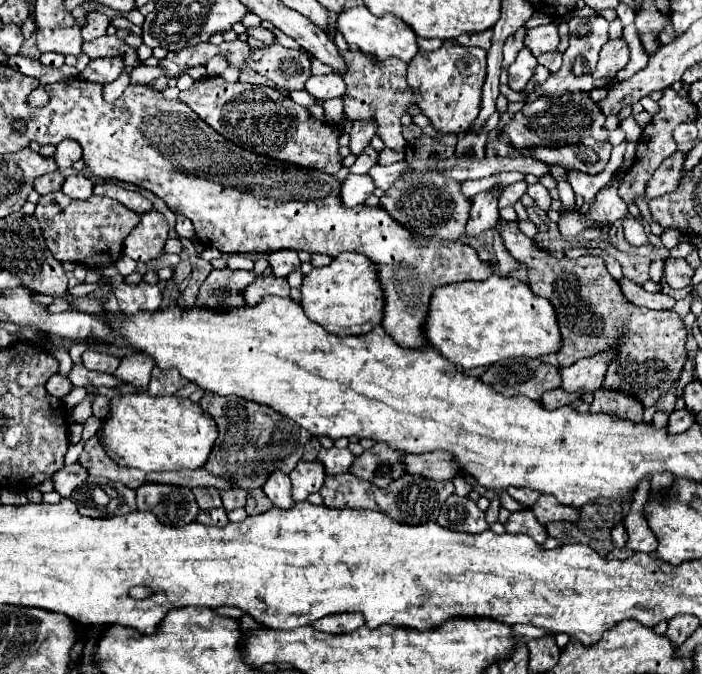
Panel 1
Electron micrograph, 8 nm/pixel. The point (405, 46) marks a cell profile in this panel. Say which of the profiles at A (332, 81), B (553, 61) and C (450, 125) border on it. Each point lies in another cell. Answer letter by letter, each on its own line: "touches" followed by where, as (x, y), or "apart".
A: apart
B: apart
C: touches (413, 57)

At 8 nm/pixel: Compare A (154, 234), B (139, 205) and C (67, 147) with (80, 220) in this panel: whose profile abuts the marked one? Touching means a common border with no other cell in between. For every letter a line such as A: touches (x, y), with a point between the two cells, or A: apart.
A: touches (129, 234)
B: touches (119, 202)
C: apart

